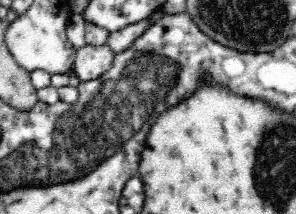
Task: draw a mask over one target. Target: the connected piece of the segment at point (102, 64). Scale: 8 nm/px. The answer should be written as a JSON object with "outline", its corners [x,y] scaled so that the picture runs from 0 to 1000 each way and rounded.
{"outline":[[[291,206],[260,229],[243,341],[274,379],[318,374],[341,360],[358,327],[372,327],[385,262],[385,243],[361,206],[345,215]]]}

